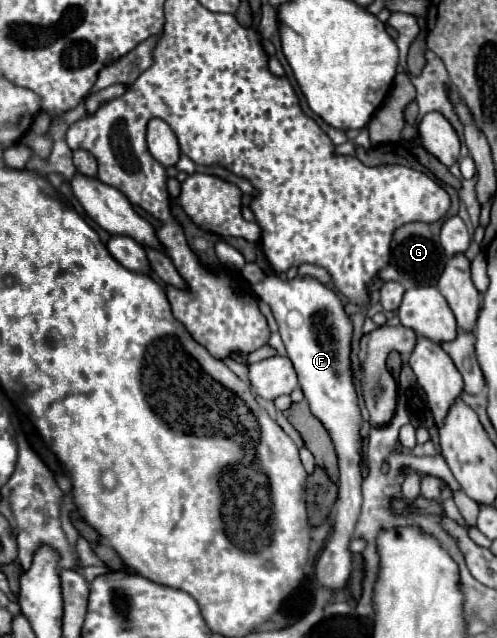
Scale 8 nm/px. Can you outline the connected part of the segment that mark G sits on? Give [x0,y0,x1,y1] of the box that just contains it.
[391,220,445,286]

